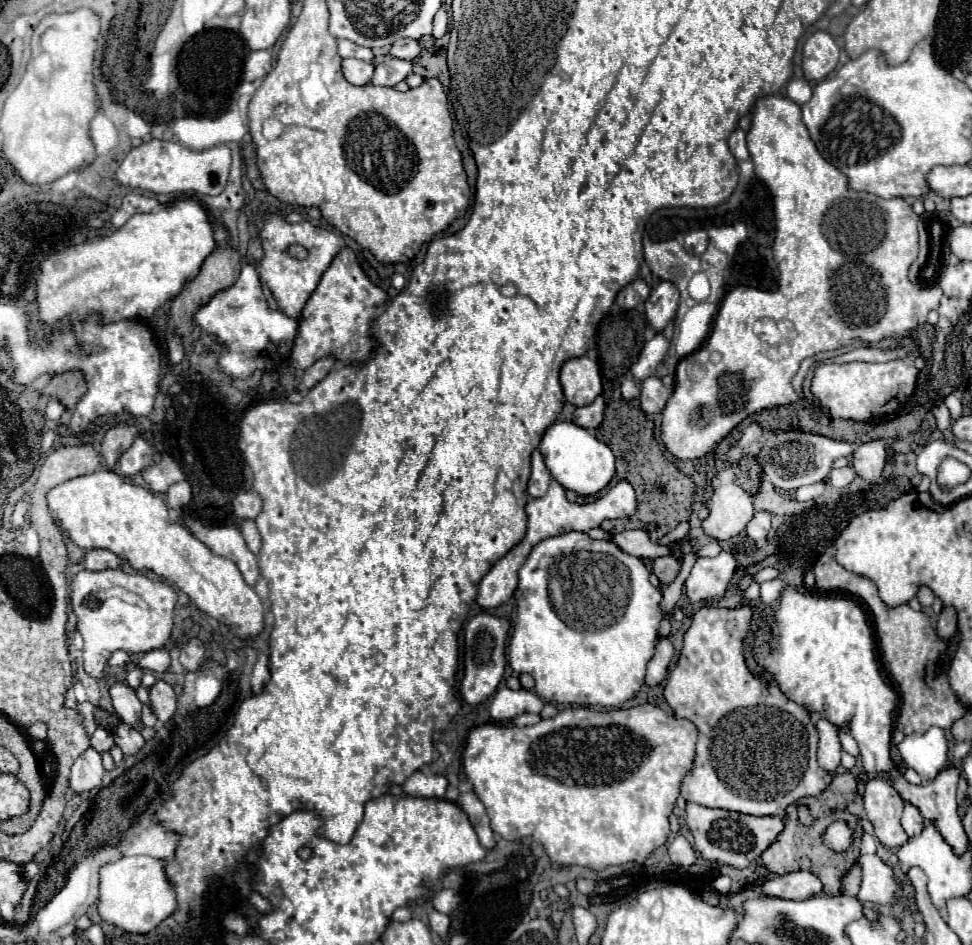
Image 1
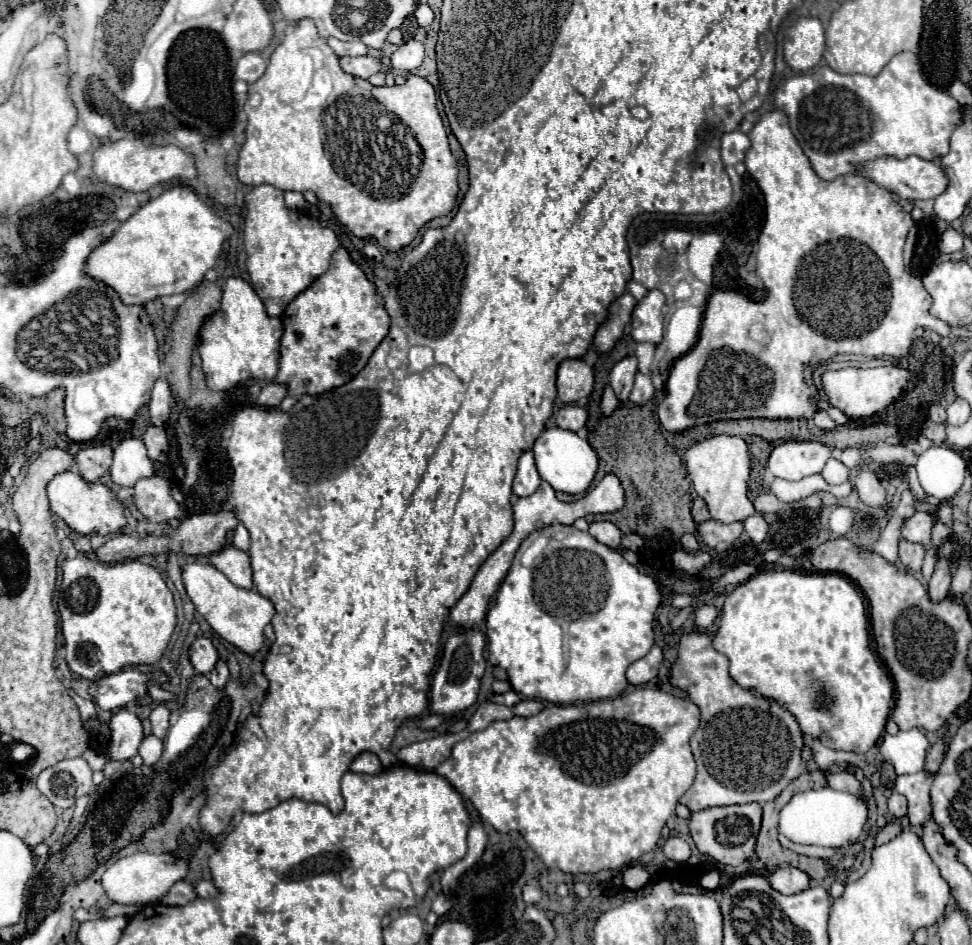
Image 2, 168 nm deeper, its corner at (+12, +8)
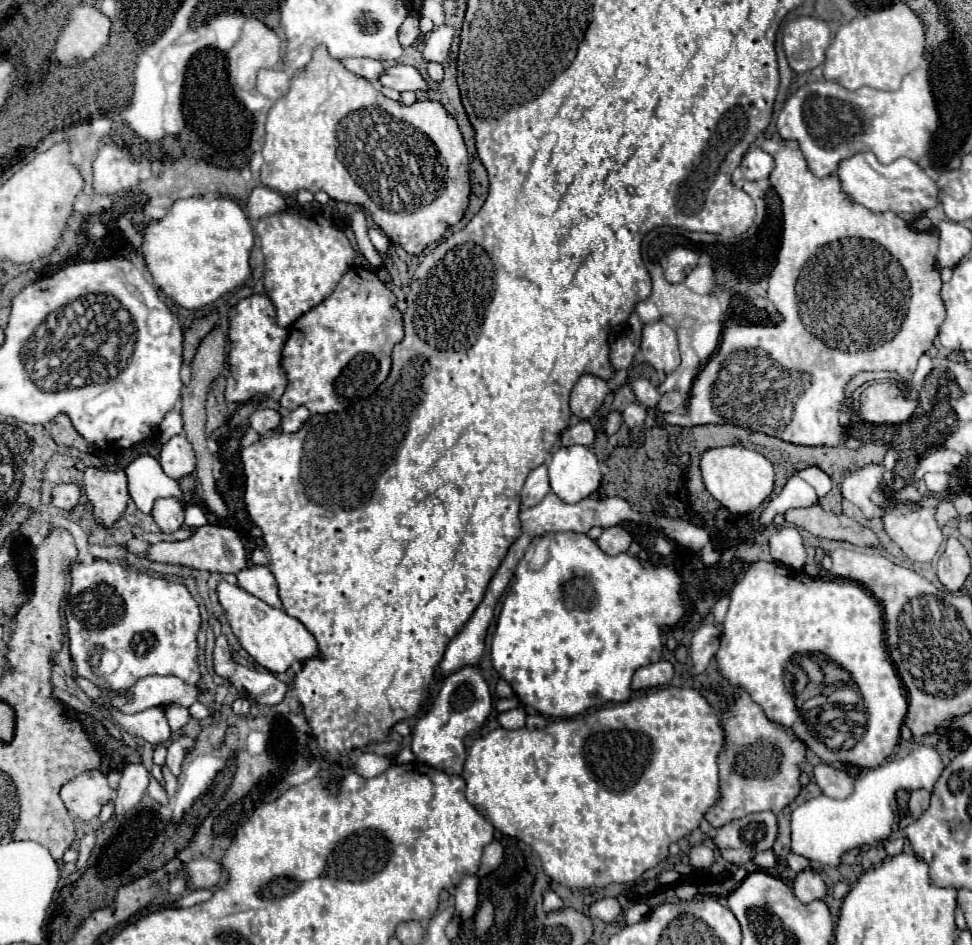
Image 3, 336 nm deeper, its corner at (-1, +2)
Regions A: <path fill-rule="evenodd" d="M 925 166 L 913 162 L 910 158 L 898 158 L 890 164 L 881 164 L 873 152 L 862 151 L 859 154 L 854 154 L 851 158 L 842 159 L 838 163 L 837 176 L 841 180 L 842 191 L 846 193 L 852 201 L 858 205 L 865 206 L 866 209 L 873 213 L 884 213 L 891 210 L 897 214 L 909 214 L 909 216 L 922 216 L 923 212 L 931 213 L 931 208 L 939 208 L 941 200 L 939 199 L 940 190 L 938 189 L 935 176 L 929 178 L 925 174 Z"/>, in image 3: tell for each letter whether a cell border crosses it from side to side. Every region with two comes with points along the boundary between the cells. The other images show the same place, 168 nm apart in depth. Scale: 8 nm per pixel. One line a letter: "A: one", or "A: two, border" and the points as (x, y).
A: one

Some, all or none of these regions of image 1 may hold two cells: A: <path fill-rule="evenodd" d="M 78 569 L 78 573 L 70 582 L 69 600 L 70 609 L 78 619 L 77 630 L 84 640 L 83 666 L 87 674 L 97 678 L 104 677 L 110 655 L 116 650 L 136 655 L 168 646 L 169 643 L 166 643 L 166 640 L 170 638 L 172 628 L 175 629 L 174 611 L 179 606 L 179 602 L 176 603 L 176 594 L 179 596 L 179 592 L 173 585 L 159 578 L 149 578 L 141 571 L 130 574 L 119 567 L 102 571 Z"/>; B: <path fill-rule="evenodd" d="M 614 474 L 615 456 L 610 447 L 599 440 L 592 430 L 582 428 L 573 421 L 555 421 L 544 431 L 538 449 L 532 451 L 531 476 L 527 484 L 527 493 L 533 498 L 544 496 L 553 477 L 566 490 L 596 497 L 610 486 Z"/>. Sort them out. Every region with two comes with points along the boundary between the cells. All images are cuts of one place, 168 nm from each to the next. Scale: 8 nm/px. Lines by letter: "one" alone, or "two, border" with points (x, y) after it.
A: one
B: two, border (538, 448), (543, 462), (552, 476)

